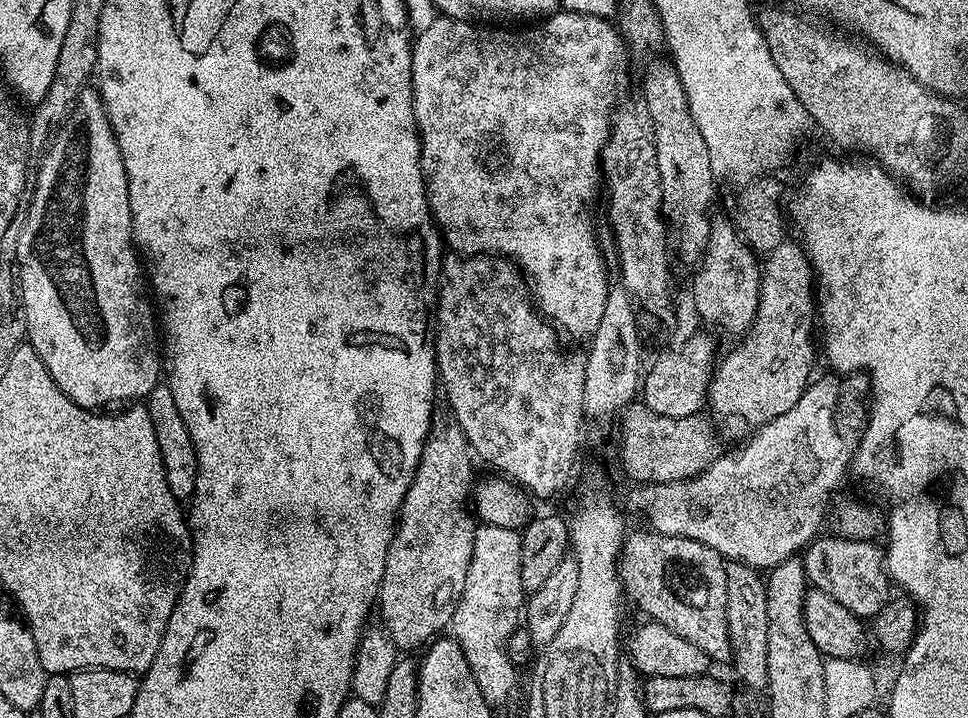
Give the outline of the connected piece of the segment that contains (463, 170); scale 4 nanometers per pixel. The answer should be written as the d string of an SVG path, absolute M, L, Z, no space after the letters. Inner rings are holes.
M560 10L537 24L540 24L537 28L507 32L504 28L475 28L472 20L456 20L440 14L432 26L418 33L412 46L412 117L416 119L416 131L420 133L420 165L428 191L428 209L432 211L443 243L447 247L449 244L453 253L464 256L495 254L500 258L511 257L526 273L535 307L557 329L565 328L572 336L590 338L594 330L598 330L598 322L602 322L602 310L606 310L610 277L604 269L604 260L588 221L588 207L592 204L596 183L600 184L602 180L602 157L614 111L612 87L616 84L616 71L626 57L626 45L619 27L602 16Z

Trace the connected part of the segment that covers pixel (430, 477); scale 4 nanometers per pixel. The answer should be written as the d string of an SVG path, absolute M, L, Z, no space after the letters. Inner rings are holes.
M439 419L429 431L415 477L400 505L396 532L390 550L387 551L386 570L379 588L378 612L380 608L381 623L399 651L412 650L420 645L423 647L439 635L439 631L451 623L457 602L465 589L478 527L470 507L475 477L472 460L474 461L474 454L459 424L454 420L448 422Z

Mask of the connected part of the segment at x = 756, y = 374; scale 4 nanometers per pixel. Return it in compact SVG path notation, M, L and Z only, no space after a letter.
M783 240L767 253L763 261L760 280L759 305L755 314L755 322L745 336L737 343L734 352L727 354L719 361L713 371L708 386L707 405L709 409L722 417L740 424L757 428L767 421L772 421L784 414L807 388L807 373L816 362L812 330L816 328L816 307L814 291L814 273L811 263L799 245L793 241Z

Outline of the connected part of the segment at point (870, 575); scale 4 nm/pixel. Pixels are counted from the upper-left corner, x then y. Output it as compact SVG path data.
M836 534L823 536L813 540L802 552L804 573L808 575L809 585L822 590L822 594L830 594L830 598L834 598L834 602L846 606L846 610L850 610L855 616L871 618L878 615L890 599L890 593L888 593L890 577L886 567L885 553L881 549L879 552L872 540L850 540Z

